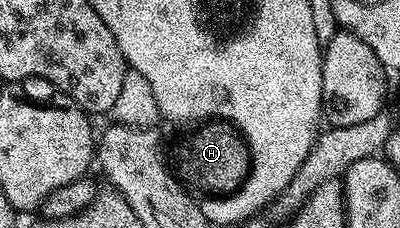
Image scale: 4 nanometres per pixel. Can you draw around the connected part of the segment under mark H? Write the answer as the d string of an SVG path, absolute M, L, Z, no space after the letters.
M205 122L202 123L195 132L191 133L177 148L175 152L175 164L173 160L173 168L176 173L176 176L178 176L180 183L185 185L186 187L189 187L192 191L198 192L197 190L201 192L207 192L203 193L209 196L224 196L224 195L231 195L232 193L238 191L238 188L240 185L244 183L244 181L247 178L248 173L250 172L250 166L251 166L251 153L248 150L247 141L244 140L243 136L240 135L238 132L238 129L235 128L234 125L226 123L226 122Z

